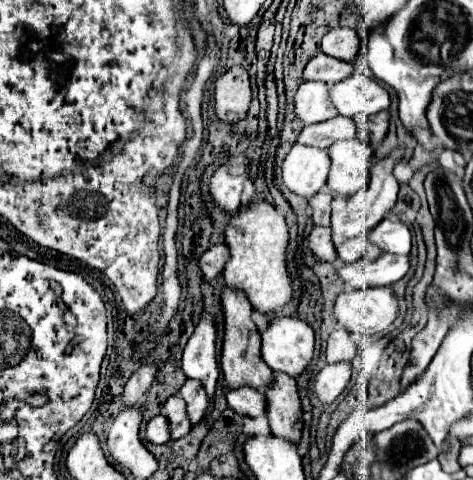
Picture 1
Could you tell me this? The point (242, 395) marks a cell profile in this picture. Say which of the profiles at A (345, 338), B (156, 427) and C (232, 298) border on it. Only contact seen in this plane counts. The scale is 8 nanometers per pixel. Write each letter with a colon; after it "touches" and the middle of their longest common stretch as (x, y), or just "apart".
A: apart
B: apart
C: touches (245, 386)

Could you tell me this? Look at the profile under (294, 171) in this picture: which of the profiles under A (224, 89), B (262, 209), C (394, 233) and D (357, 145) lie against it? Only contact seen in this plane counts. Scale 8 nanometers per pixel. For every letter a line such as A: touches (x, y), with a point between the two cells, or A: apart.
A: apart
B: apart
C: apart
D: touches (330, 167)

